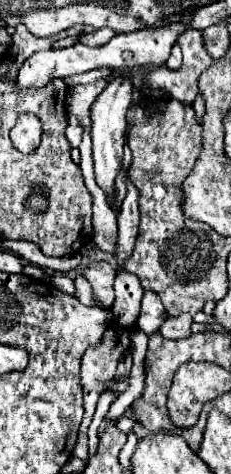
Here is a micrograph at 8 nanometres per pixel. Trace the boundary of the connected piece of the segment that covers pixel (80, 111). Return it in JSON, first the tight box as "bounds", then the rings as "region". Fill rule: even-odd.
{"bounds":[65,79,105,129],"region":[[[99,79],[89,85],[75,85],[67,89],[67,101],[65,101],[67,113],[75,115],[85,129],[91,129],[91,119],[87,119],[87,111],[95,101],[95,95],[99,95],[103,87],[105,87],[105,81]]]}

